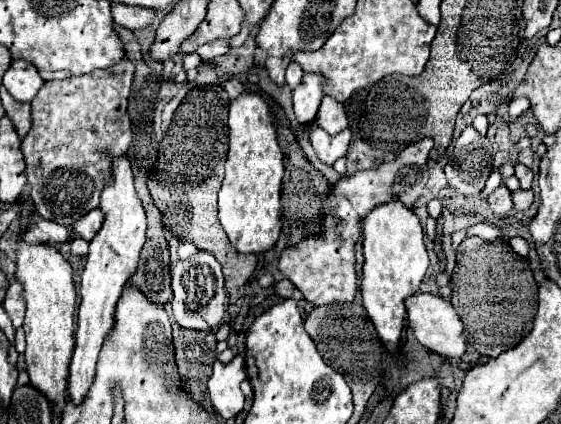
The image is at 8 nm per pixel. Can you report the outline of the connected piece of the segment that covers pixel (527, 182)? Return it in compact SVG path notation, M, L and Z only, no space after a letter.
M517 163L515 165L515 177L521 181L521 189L529 189L531 187L531 181L533 181L533 173L529 167Z

